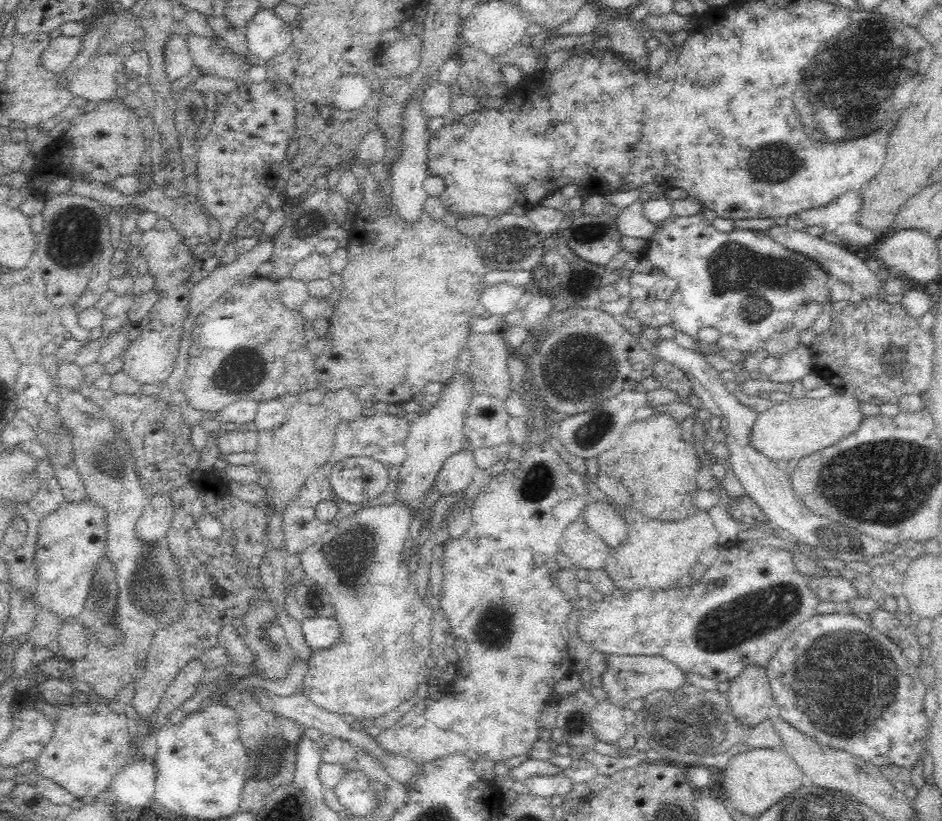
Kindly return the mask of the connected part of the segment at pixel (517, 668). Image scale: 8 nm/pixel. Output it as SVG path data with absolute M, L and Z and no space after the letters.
M544 439L543 444L525 445L523 457L519 460L518 468L511 471L503 471L494 476L484 488L476 495L474 503L471 507L471 525L466 534L458 539L445 537L443 546L443 582L439 596L440 606L450 624L450 634L454 638L462 638L466 641L468 649L466 658L460 660L456 670L456 678L449 684L446 690L446 698L437 702L428 699L421 699L418 704L408 709L408 712L398 719L395 725L391 725L382 729L375 737L375 741L390 754L403 756L412 760L412 762L424 764L424 762L432 762L438 758L444 758L448 754L464 754L472 762L482 760L482 758L498 761L505 761L508 758L518 756L527 758L538 737L538 718L542 714L542 709L549 704L550 699L554 695L554 686L564 678L564 676L578 666L574 663L573 658L568 655L568 640L570 635L566 628L566 621L571 616L571 612L575 612L572 600L566 599L564 592L560 590L560 586L555 584L552 574L555 574L559 568L556 563L556 554L559 550L559 542L562 538L564 529L572 524L575 520L581 518L581 514L590 504L592 498L588 494L587 482L576 471L556 453L556 450L548 444Z

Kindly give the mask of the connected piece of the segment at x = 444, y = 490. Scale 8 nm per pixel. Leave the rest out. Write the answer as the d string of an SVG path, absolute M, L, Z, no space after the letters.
M461 450L452 454L444 461L436 477L437 492L444 496L466 489L473 482L476 472L478 467L474 461L473 451Z

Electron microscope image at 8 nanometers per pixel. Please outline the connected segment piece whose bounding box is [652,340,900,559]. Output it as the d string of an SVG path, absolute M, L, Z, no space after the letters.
M658 340L655 350L652 352L655 359L662 359L676 368L684 371L692 383L695 394L703 402L702 408L705 416L719 416L721 418L721 429L726 434L726 446L729 449L729 465L738 478L745 494L751 496L753 501L765 512L767 520L775 526L780 526L790 532L791 536L804 544L810 544L813 548L821 548L837 558L848 558L848 554L854 551L856 559L875 555L880 551L900 548L898 544L882 542L867 534L862 534L858 529L850 525L834 522L828 517L812 514L797 498L790 484L789 475L782 469L778 469L776 462L756 451L750 445L751 424L754 424L758 413L743 405L734 394L727 391L724 382L720 379L720 372L716 371L705 358L695 350L680 348L674 340Z

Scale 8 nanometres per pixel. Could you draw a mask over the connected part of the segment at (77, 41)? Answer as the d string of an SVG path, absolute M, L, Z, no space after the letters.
M61 35L50 39L40 55L41 65L50 72L61 73L74 60L81 47L81 37Z

